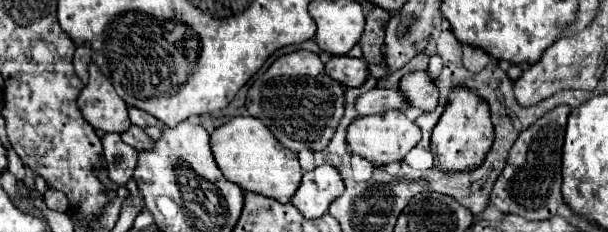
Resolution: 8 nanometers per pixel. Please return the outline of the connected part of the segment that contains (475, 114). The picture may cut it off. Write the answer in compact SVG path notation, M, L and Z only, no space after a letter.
M455 88L451 92L451 102L447 102L445 112L439 118L431 136L431 152L435 156L435 168L443 172L475 170L475 166L483 162L483 158L487 156L491 144L493 144L493 124L485 100L481 100L469 88Z

